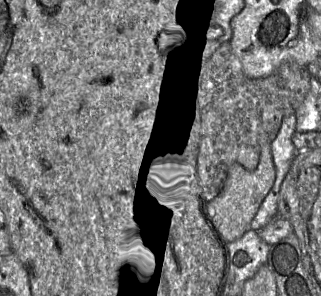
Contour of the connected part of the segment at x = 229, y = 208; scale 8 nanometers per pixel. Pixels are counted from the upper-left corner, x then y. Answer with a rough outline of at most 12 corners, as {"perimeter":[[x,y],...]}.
{"perimeter":[[271,144],[247,170],[229,167],[223,189],[206,204],[222,242],[251,222],[272,188]]}

